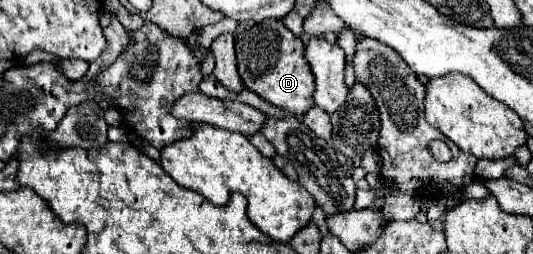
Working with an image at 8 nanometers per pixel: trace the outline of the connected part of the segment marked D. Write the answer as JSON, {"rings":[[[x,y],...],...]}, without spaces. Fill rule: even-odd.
{"rings":[[[265,19],[261,23],[241,21],[235,29],[235,51],[237,69],[243,85],[263,97],[267,103],[281,107],[293,115],[303,115],[313,107],[315,79],[311,67],[305,59],[305,43],[301,37],[293,35],[277,19]],[[277,55],[277,59],[275,59]]]}

